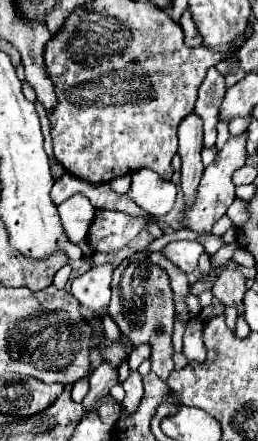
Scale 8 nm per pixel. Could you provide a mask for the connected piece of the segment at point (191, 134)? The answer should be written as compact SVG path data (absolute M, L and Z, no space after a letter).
M191 111L179 125L179 149L177 149L177 155L181 157L181 189L185 195L185 207L191 207L191 199L195 199L195 191L203 175L201 141L203 141L203 119L199 119L195 111Z

